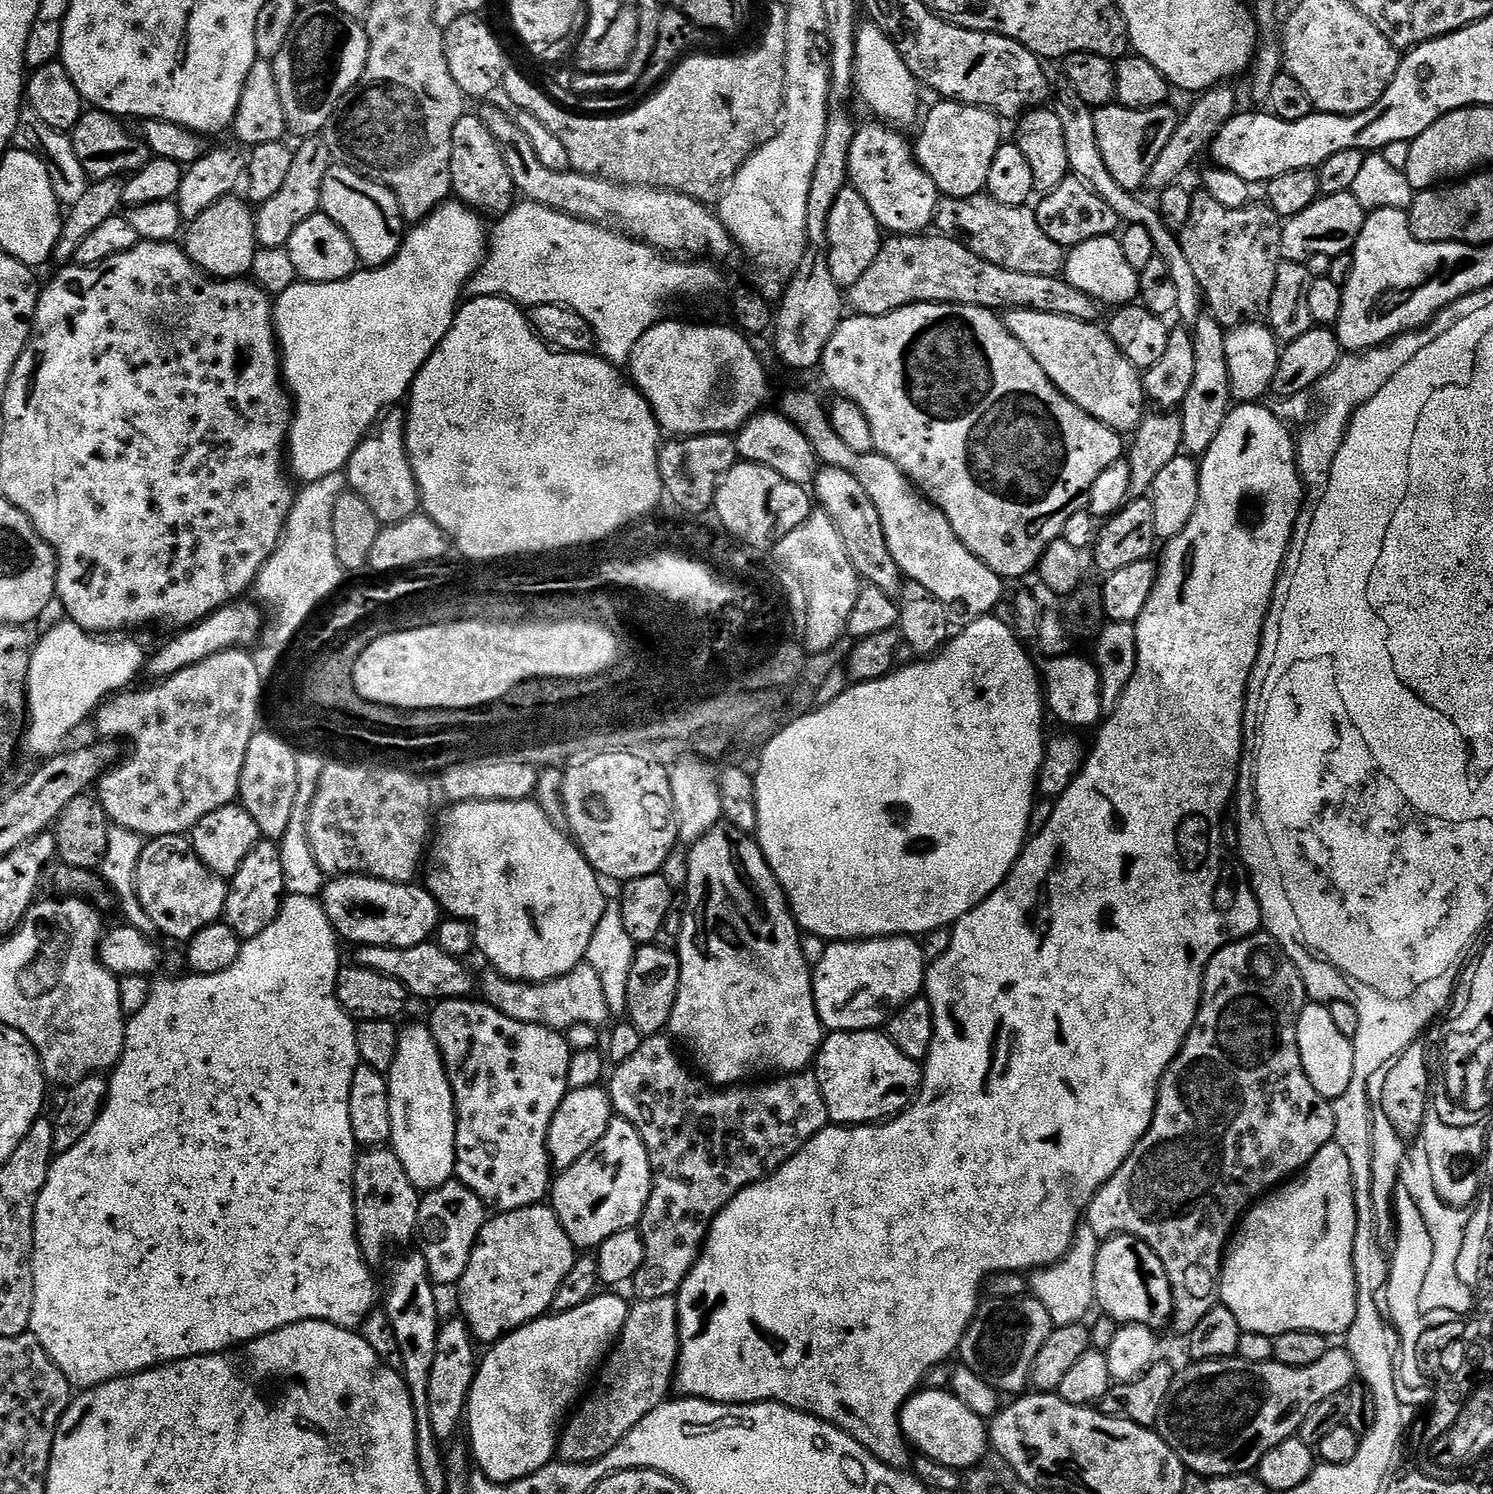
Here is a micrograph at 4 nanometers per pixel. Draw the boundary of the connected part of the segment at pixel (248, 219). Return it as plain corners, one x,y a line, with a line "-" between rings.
233,194
214,202
210,210
202,210
202,214
187,225
182,236
182,247
185,254
200,265
201,271
208,276
218,280
239,280
247,277
254,266
258,251
256,218
247,199

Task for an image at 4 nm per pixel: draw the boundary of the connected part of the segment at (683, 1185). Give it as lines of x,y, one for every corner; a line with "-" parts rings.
657,1034
646,1036
642,1042
642,1046
638,1046
637,1052
632,1057
626,1058
626,1062
617,1064
611,1069
610,1079
606,1084
608,1096
612,1099
613,1113
619,1119
633,1124
638,1130
638,1134
646,1146
646,1154
650,1158
650,1166
652,1167
650,1198
646,1202
646,1210
642,1214
638,1225
638,1231
644,1243
644,1261
642,1262
642,1266
638,1266
638,1274
634,1274
634,1278
630,1282
630,1288
636,1291
636,1294
634,1294
636,1300
675,1296
679,1292
684,1279
690,1274
690,1270
696,1265
696,1259
700,1257
700,1250
708,1238
708,1231
714,1217
744,1188
749,1188
751,1184
756,1184
759,1180
767,1180
807,1140
814,1138
823,1128
829,1127
830,1124
826,1102
822,1098
822,1090
818,1086
818,1078
811,1071
805,1070
795,1074
784,1074
779,1078
769,1079
772,1080
769,1084
756,1084
753,1088
744,1088
748,1086
713,1086
711,1083
701,1079
699,1075
696,1075
696,1077
688,1073
688,1068
680,1061
680,1056
676,1053
675,1047
677,1048
677,1045
667,1035

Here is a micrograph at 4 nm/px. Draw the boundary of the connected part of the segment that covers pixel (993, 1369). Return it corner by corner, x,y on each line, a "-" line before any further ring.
1029,1294
1018,1298
988,1298
976,1309
958,1349
963,1367
974,1370
982,1382
990,1382
1001,1394
1020,1394
1029,1387
1034,1358
1046,1346
1054,1325
1046,1306

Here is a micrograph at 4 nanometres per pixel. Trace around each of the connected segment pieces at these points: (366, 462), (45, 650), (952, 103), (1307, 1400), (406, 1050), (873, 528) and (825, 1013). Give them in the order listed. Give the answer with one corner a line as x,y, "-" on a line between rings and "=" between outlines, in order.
400,410
389,411
379,421
375,431
360,441
354,454
348,460
346,469
349,489
359,494
362,502
366,502
370,510
374,510
374,518
378,518
384,526
397,524
417,515
420,508
418,482
410,466
404,437
406,416
403,411
396,411
=
61,622
49,627
45,636
35,641
31,649
32,657
28,667
28,718
23,743
28,744
28,752
39,758
55,756
65,747
64,739
83,722
91,717
113,694
119,694
129,687
146,664
146,651
136,640
127,640
124,634
93,634
71,622
=
943,99
941,104
927,109
924,129
920,137
914,140
914,155
920,163
920,169
934,182
941,197
957,200
981,195
987,189
990,178
990,165
994,163
994,154
998,154
1002,143
1000,137
1001,117
988,108
979,108
969,104
960,104
957,100
=
1336,1346
1329,1347
1326,1354
1322,1354
1322,1358
1318,1358
1318,1362
1314,1362
1314,1366
1306,1366
1305,1368
1295,1368
1294,1366
1282,1366
1272,1360
1266,1362
1246,1362
1239,1358
1229,1358
1226,1360
1202,1360
1199,1362
1189,1363
1189,1368
1184,1368
1175,1373
1172,1378
1172,1385
1166,1394
1166,1398
1162,1402
1162,1410
1158,1414
1154,1425
1155,1431
1160,1433
1160,1437
1170,1446
1170,1450
1174,1450
1174,1454
1178,1454
1178,1458
1184,1464
1188,1472
1197,1472
1200,1476
1229,1476
1230,1474
1238,1474
1239,1472
1252,1472
1259,1469
1260,1459
1267,1452
1274,1450
1274,1446
1278,1446
1282,1442
1293,1439
1299,1433
1302,1426
1302,1418
1306,1418
1306,1414
1310,1414
1310,1410
1314,1410
1314,1406
1318,1406
1318,1402
1322,1402
1322,1398
1330,1398
1338,1396
1348,1391
1348,1387
1352,1385
1353,1380
1357,1379
1356,1364
1352,1361
1352,1356
1348,1353
1347,1347
=
427,1023
408,1024
400,1028
398,1054
394,1066
387,1072
390,1090
390,1118
392,1139
390,1147
398,1154
410,1182
421,1193
433,1192
453,1179
456,1170
456,1103
440,1047
434,1042
434,1034
=
821,467
814,481
814,500
823,511
832,515
834,526
838,526
838,535
842,537
842,546
846,546
846,558
850,558
861,581
878,586
889,594
899,593
902,583
900,567
890,554
890,546
886,546
882,518
878,518
878,510
874,502
870,502
870,494
862,490
858,478
845,468
=
877,936
871,940
842,940
832,942
825,947
822,958
812,968
812,993
814,994
814,1002
816,1003
816,1013
820,1019
820,1023
824,1025
825,1029
833,1032
866,1032
887,1025
889,1016
891,1016
893,1012
898,1011
906,1002
917,999
917,997
921,995
925,984
926,961
924,958
924,949
910,936

